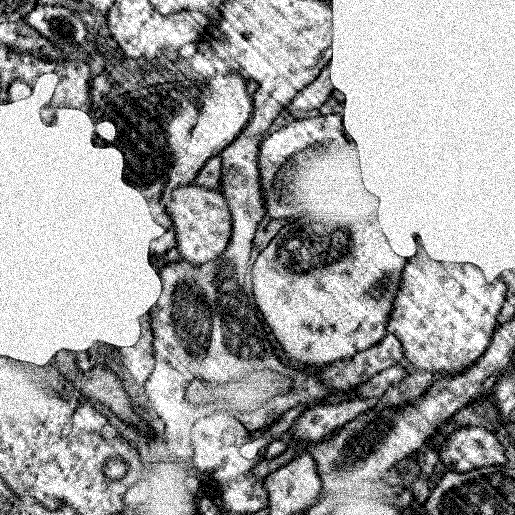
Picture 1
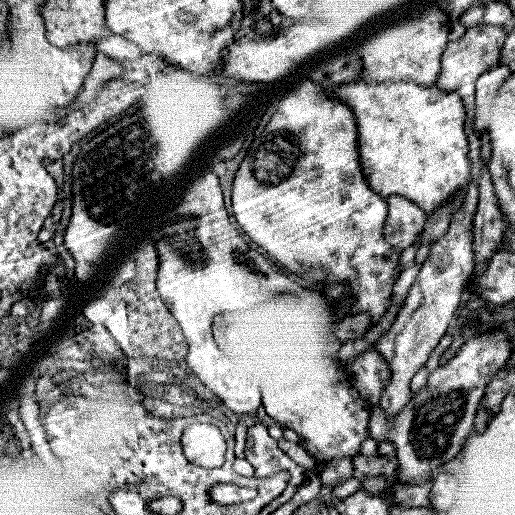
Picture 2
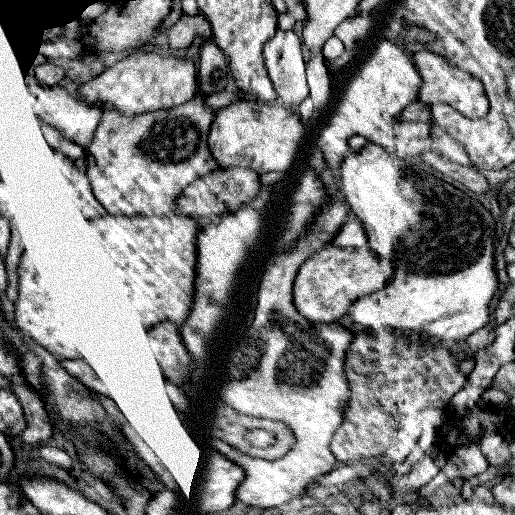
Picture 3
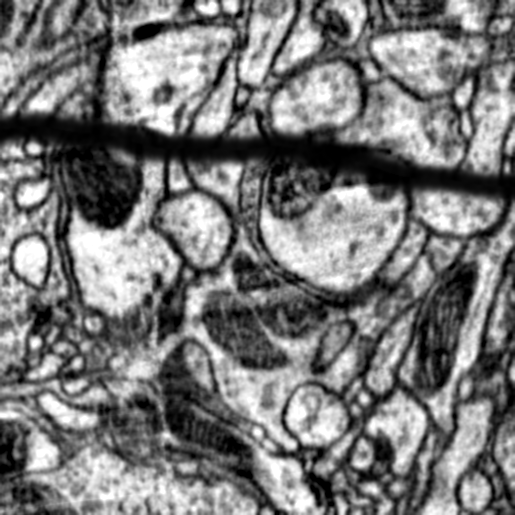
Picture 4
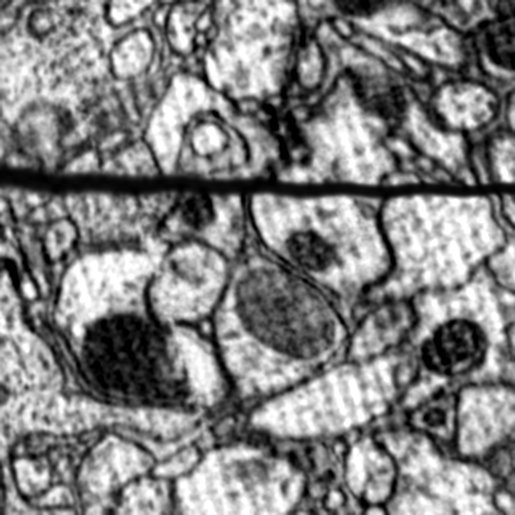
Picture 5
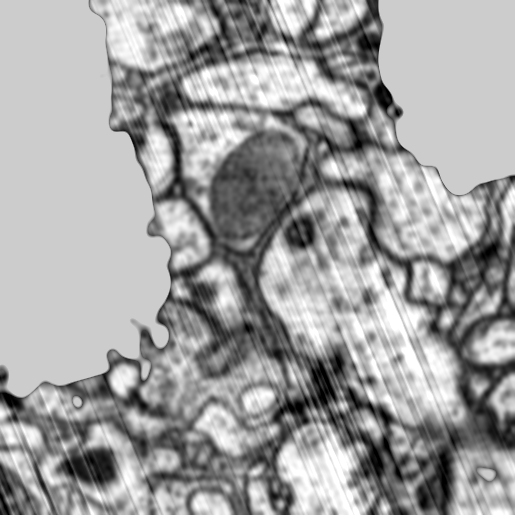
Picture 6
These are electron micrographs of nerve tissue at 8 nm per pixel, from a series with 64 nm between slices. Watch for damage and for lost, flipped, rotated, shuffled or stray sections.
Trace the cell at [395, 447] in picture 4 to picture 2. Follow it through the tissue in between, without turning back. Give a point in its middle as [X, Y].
[370, 374]

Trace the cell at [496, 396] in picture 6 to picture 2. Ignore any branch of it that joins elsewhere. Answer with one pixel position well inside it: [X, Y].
[431, 431]

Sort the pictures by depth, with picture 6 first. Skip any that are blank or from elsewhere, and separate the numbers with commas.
6, 5, 2, 3, 1, 4

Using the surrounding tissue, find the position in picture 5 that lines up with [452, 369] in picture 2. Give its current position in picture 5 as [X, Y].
[391, 33]

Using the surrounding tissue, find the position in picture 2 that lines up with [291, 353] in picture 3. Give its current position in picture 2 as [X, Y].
[197, 246]

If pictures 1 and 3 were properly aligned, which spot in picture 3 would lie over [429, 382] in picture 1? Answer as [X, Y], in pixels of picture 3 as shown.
[55, 370]

